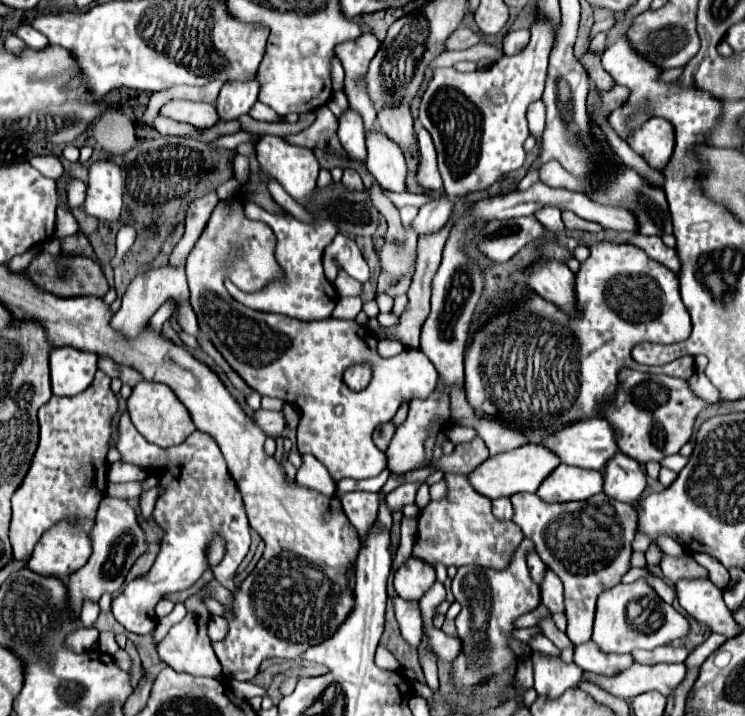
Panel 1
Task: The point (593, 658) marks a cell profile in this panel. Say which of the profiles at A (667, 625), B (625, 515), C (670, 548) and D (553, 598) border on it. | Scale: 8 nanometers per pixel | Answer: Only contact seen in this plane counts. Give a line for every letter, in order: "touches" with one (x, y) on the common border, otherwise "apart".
A: touches (608, 652)
B: touches (583, 644)
C: apart
D: apart

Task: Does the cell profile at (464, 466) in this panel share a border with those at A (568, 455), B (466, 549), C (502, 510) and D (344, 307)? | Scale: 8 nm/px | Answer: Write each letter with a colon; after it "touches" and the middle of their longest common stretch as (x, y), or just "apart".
A: apart
B: touches (457, 472)
C: apart
D: apart

